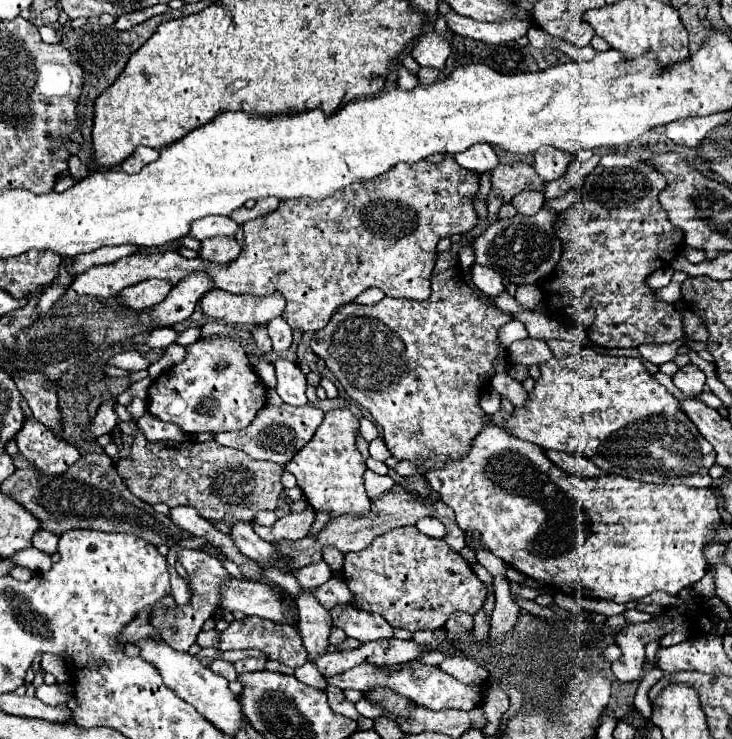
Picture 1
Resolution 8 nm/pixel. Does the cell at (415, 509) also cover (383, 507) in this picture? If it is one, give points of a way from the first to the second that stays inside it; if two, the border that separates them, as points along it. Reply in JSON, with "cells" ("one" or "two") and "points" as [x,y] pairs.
{"cells":"one","points":[[400,510]]}

